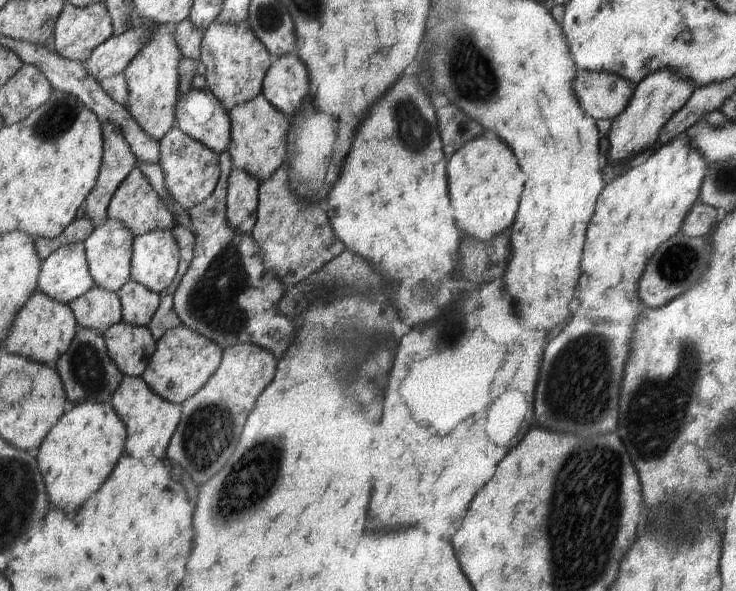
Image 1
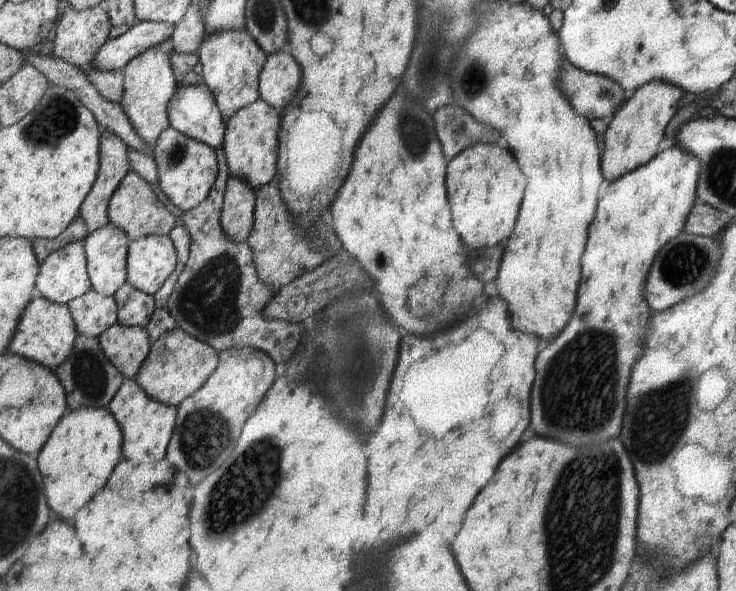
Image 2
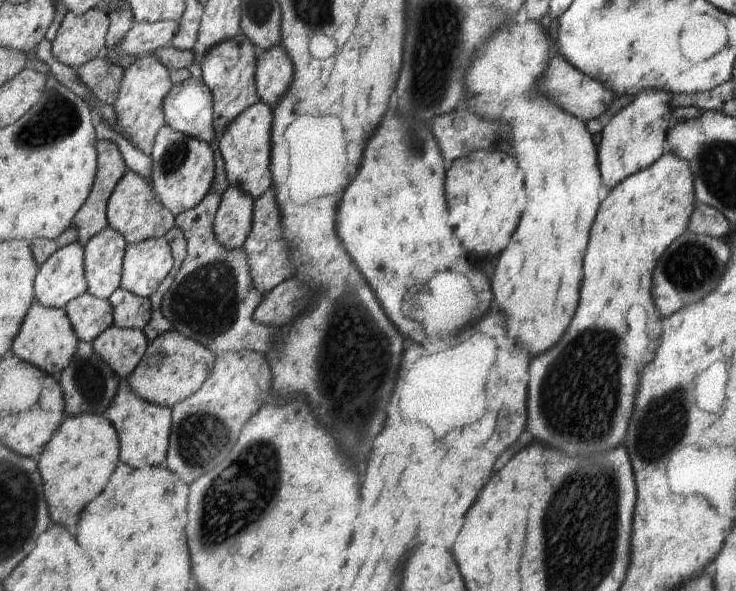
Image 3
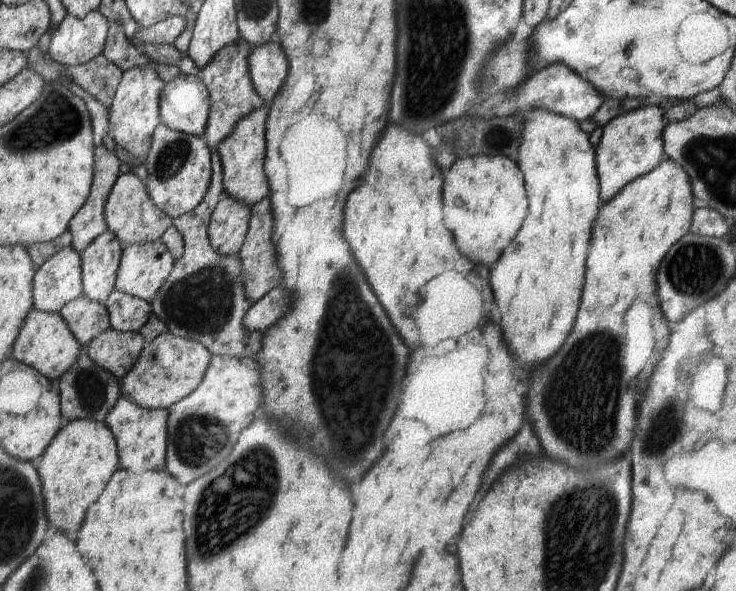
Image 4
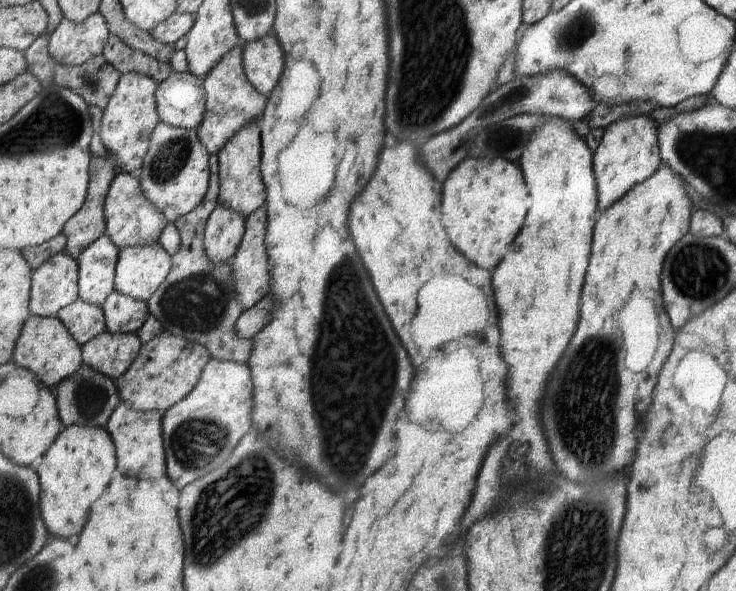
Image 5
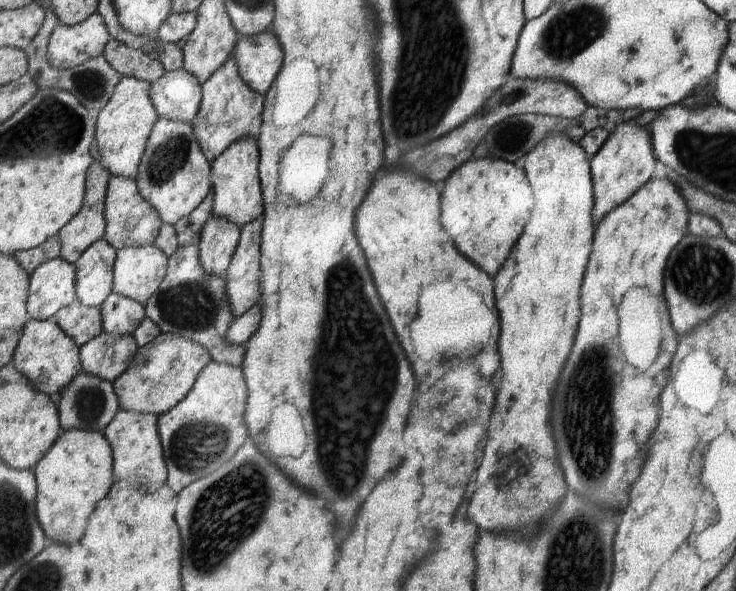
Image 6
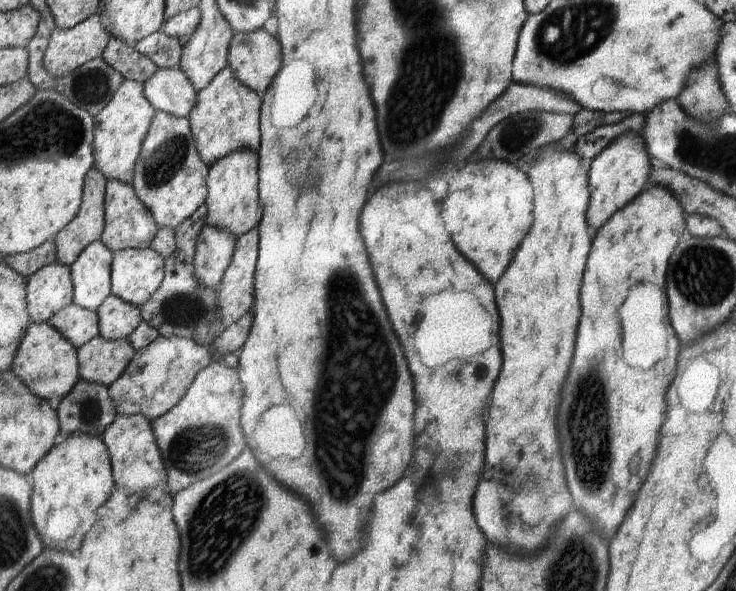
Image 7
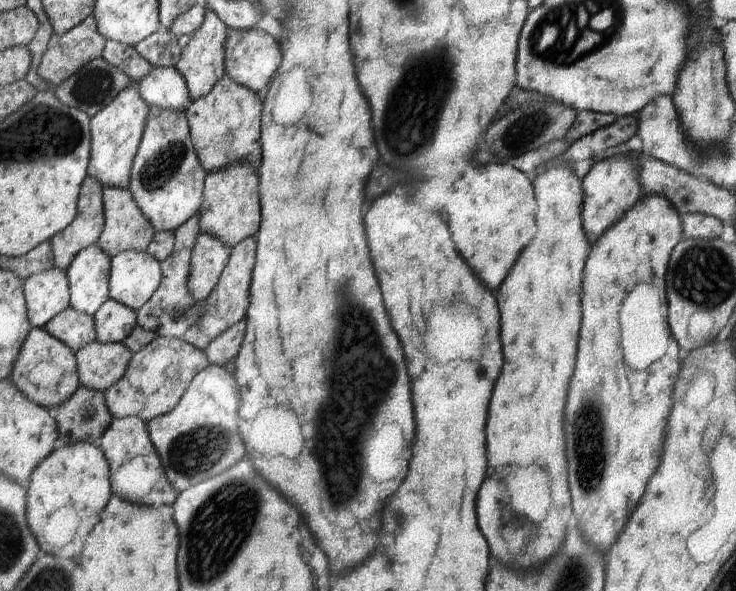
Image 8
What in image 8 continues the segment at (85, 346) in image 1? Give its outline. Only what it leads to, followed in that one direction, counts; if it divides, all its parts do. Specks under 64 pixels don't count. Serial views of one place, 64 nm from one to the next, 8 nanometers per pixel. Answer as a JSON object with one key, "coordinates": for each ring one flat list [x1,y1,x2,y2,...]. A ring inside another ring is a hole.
{"coordinates":[[82,384,54,415,62,437,59,445,65,446,72,442,99,443,115,419,107,408,105,392,91,390]]}

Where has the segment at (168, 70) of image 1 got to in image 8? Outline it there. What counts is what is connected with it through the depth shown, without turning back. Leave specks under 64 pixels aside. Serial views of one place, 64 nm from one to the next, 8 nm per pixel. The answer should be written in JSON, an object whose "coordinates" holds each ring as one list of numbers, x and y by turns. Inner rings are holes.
{"coordinates":[[131,84,106,109,91,120,91,162,89,176,99,180,103,188,121,188,129,190,132,170,138,156,139,146,150,117,150,104,143,100,138,84]]}

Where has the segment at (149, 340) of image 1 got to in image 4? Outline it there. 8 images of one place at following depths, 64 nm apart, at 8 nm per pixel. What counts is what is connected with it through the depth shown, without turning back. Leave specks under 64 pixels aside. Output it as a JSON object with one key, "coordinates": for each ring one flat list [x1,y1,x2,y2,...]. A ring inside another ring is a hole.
{"coordinates":[[140,331,108,332,95,338,89,345,89,355,100,366,123,380,134,369,148,342]]}

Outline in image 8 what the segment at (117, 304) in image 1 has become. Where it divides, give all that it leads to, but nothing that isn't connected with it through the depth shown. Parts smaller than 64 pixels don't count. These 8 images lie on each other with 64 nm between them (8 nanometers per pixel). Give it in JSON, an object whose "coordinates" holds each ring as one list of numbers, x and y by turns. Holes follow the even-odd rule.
{"coordinates":[[71,307,44,327,45,330,54,334,55,338,66,342,76,355,79,350,95,342,98,334,98,330,95,328,95,317,83,314,83,312]]}

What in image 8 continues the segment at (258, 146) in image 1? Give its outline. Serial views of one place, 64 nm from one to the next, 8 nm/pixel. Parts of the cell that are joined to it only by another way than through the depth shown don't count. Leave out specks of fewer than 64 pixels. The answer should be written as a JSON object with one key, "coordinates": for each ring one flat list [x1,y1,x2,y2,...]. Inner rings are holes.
{"coordinates":[[235,162,223,170,208,174,204,190,199,230,202,234,211,234,223,244,239,246,243,240,256,236,262,228,262,202,260,194,260,176,251,162]]}

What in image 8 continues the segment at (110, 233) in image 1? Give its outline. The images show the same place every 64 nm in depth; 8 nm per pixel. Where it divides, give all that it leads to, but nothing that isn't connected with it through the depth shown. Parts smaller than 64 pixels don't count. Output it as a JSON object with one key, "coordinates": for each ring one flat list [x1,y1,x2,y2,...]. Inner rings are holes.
{"coordinates":[[98,244,82,250,75,257,67,270,71,308,95,316,110,299,111,260,111,255]]}

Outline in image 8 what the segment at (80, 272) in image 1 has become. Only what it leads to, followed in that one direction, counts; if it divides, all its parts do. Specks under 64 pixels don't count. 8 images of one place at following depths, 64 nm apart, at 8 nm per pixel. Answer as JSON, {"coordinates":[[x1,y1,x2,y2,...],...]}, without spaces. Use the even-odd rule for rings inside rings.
{"coordinates":[[53,267,24,280,28,315,35,328,47,326,70,307,71,285,66,270]]}

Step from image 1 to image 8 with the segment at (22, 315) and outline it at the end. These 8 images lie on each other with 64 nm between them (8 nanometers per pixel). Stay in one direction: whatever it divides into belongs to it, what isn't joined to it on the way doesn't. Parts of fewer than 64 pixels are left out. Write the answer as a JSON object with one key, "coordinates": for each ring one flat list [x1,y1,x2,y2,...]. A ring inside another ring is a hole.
{"coordinates":[[32,327,23,343,22,352,15,361,10,379,15,382,15,386,21,388,23,394,27,394,31,402,52,411,56,411,63,402,69,402,82,384,75,351,66,342,61,342,54,334,45,330,45,327]]}

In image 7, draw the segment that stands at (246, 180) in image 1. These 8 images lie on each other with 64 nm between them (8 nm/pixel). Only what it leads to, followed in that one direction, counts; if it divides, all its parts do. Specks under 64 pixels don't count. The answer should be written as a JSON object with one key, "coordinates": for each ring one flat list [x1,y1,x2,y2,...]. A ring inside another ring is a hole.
{"coordinates":[[205,225,198,238,195,276,205,288,217,288,231,266,238,238,216,226]]}

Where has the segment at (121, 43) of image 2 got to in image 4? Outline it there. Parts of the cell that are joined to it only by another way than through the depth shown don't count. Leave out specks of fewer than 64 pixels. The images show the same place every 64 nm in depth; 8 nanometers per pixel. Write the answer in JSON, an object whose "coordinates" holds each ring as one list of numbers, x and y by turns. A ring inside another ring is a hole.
{"coordinates":[[178,15,151,27,141,26,132,42,143,47,146,45,174,45,179,36,186,30,186,25,185,15]]}

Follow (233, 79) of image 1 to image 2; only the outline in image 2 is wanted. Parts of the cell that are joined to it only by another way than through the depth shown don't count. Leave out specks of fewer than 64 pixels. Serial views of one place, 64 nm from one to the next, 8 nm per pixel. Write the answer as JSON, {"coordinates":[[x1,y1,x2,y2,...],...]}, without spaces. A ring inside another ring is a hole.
{"coordinates":[[246,28,229,30,229,32,208,37,197,53,203,68,203,82,213,91,217,106,226,123,239,110,243,110,261,98,259,76,263,72,263,66,266,65,269,55]]}

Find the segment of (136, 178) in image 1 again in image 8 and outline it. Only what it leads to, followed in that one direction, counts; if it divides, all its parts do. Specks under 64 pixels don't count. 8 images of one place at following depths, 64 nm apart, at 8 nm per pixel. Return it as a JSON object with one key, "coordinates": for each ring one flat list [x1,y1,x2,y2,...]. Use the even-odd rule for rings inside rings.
{"coordinates":[[121,188,104,189,103,204,106,210,106,228,98,245,102,246,103,250,111,255,111,258,127,251,147,251,151,242,154,241,156,230,153,224,147,220,147,215,143,214,143,211,139,208,138,202,135,202,131,190,121,190]]}

